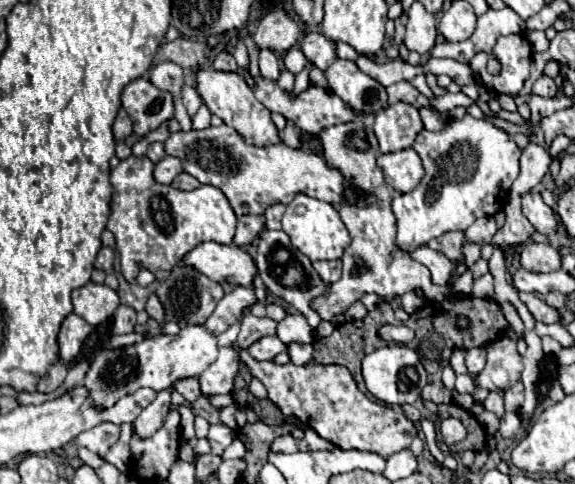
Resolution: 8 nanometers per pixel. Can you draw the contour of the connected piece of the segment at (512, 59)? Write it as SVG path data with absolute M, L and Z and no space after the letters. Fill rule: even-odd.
M511 34L511 36L503 36L497 40L497 44L493 46L493 54L501 60L503 70L499 76L493 76L487 72L485 64L487 64L487 52L477 52L471 60L469 66L473 70L477 70L481 82L495 90L497 94L509 94L515 96L525 80L529 78L529 68L531 68L531 44L525 36L519 34Z

